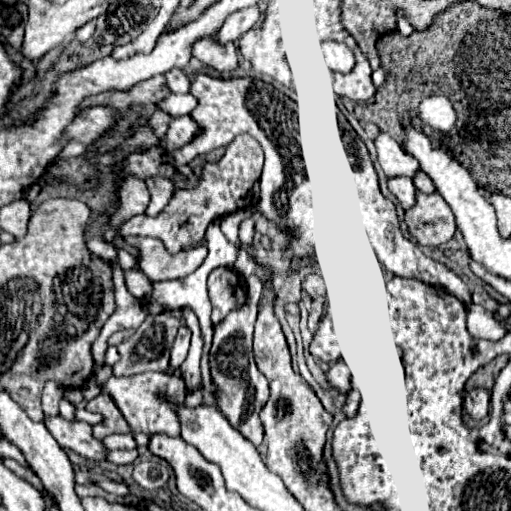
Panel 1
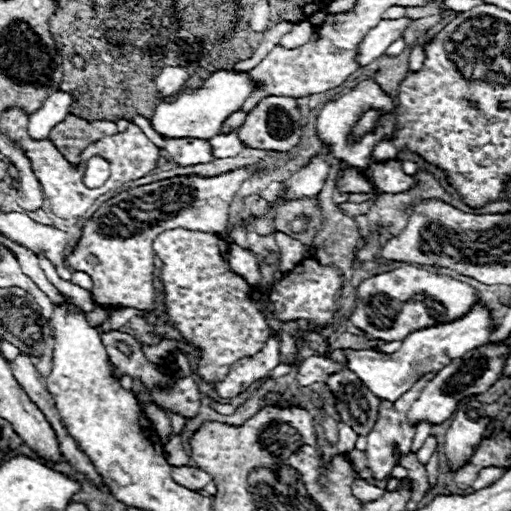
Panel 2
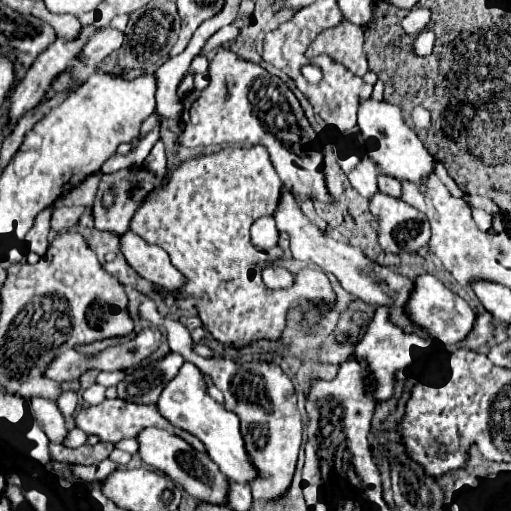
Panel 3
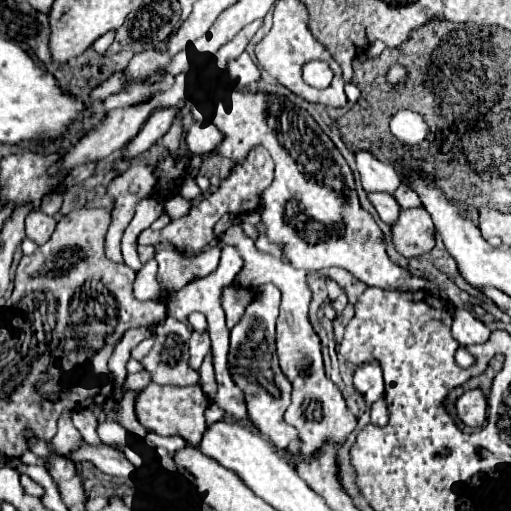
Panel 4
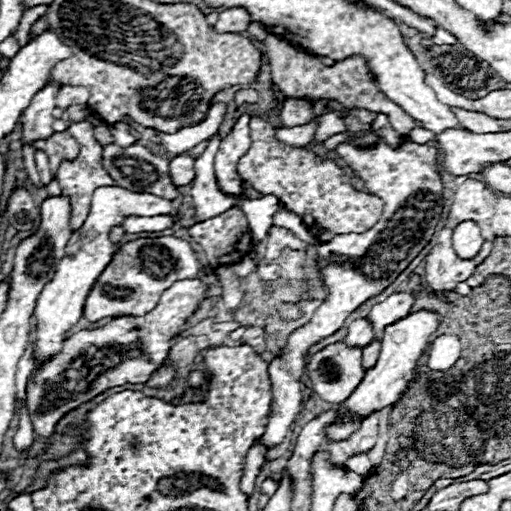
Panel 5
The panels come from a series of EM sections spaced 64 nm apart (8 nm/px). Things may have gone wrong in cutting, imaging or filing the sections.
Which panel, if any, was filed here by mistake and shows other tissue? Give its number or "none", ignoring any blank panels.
none

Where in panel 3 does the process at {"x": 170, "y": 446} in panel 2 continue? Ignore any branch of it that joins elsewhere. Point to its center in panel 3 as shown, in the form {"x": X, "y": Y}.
{"x": 63, "y": 218}

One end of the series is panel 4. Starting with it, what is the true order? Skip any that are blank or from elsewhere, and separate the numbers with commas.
4, 1, 5, 2, 3

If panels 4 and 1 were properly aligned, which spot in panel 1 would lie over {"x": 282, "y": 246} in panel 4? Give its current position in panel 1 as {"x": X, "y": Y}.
{"x": 266, "y": 240}

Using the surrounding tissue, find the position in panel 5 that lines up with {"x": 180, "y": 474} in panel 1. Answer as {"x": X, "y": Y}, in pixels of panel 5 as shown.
{"x": 35, "y": 244}

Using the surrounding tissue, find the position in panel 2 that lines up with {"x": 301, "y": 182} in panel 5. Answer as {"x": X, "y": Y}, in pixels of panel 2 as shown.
{"x": 211, "y": 303}

